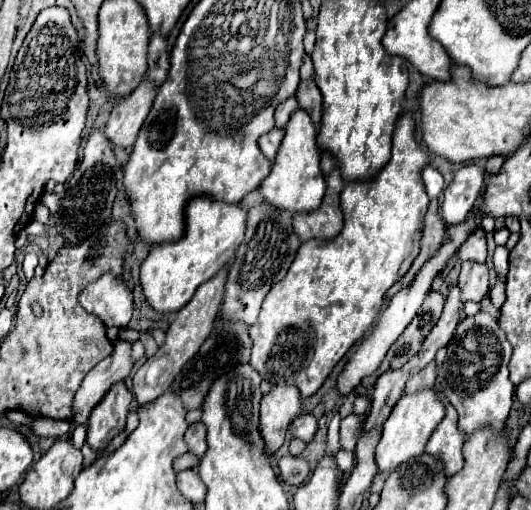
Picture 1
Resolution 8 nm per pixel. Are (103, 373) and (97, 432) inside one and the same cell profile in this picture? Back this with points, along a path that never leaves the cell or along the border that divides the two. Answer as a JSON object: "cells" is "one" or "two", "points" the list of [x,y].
{"cells":"two","points":[[87,423],[92,410],[102,401],[102,398],[106,397],[112,386],[124,381]]}

